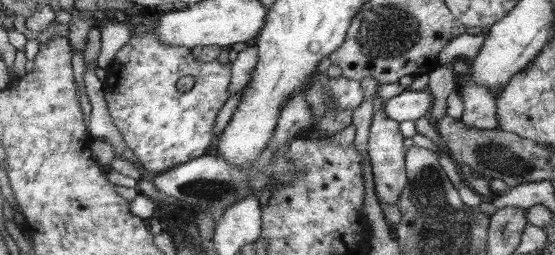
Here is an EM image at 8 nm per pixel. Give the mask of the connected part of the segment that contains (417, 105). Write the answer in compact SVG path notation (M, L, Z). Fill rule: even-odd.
M427 89L404 90L399 95L384 100L385 112L398 122L405 120L418 120L427 117L431 110L431 94Z

